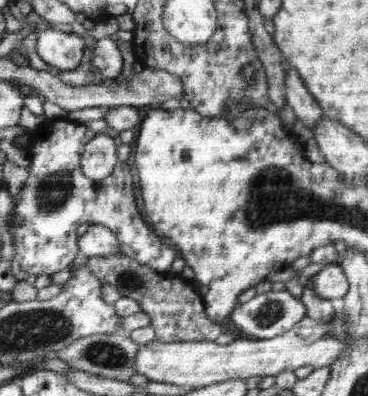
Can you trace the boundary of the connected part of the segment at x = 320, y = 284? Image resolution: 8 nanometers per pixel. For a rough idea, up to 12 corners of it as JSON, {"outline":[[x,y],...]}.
{"outline":[[339,263],[325,265],[309,284],[324,299],[350,288]]}

